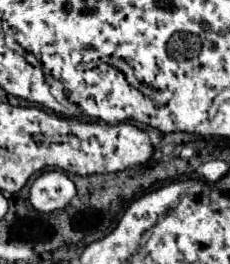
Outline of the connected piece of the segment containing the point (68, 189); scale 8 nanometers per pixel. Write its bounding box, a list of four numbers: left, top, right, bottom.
[30,170,76,212]

